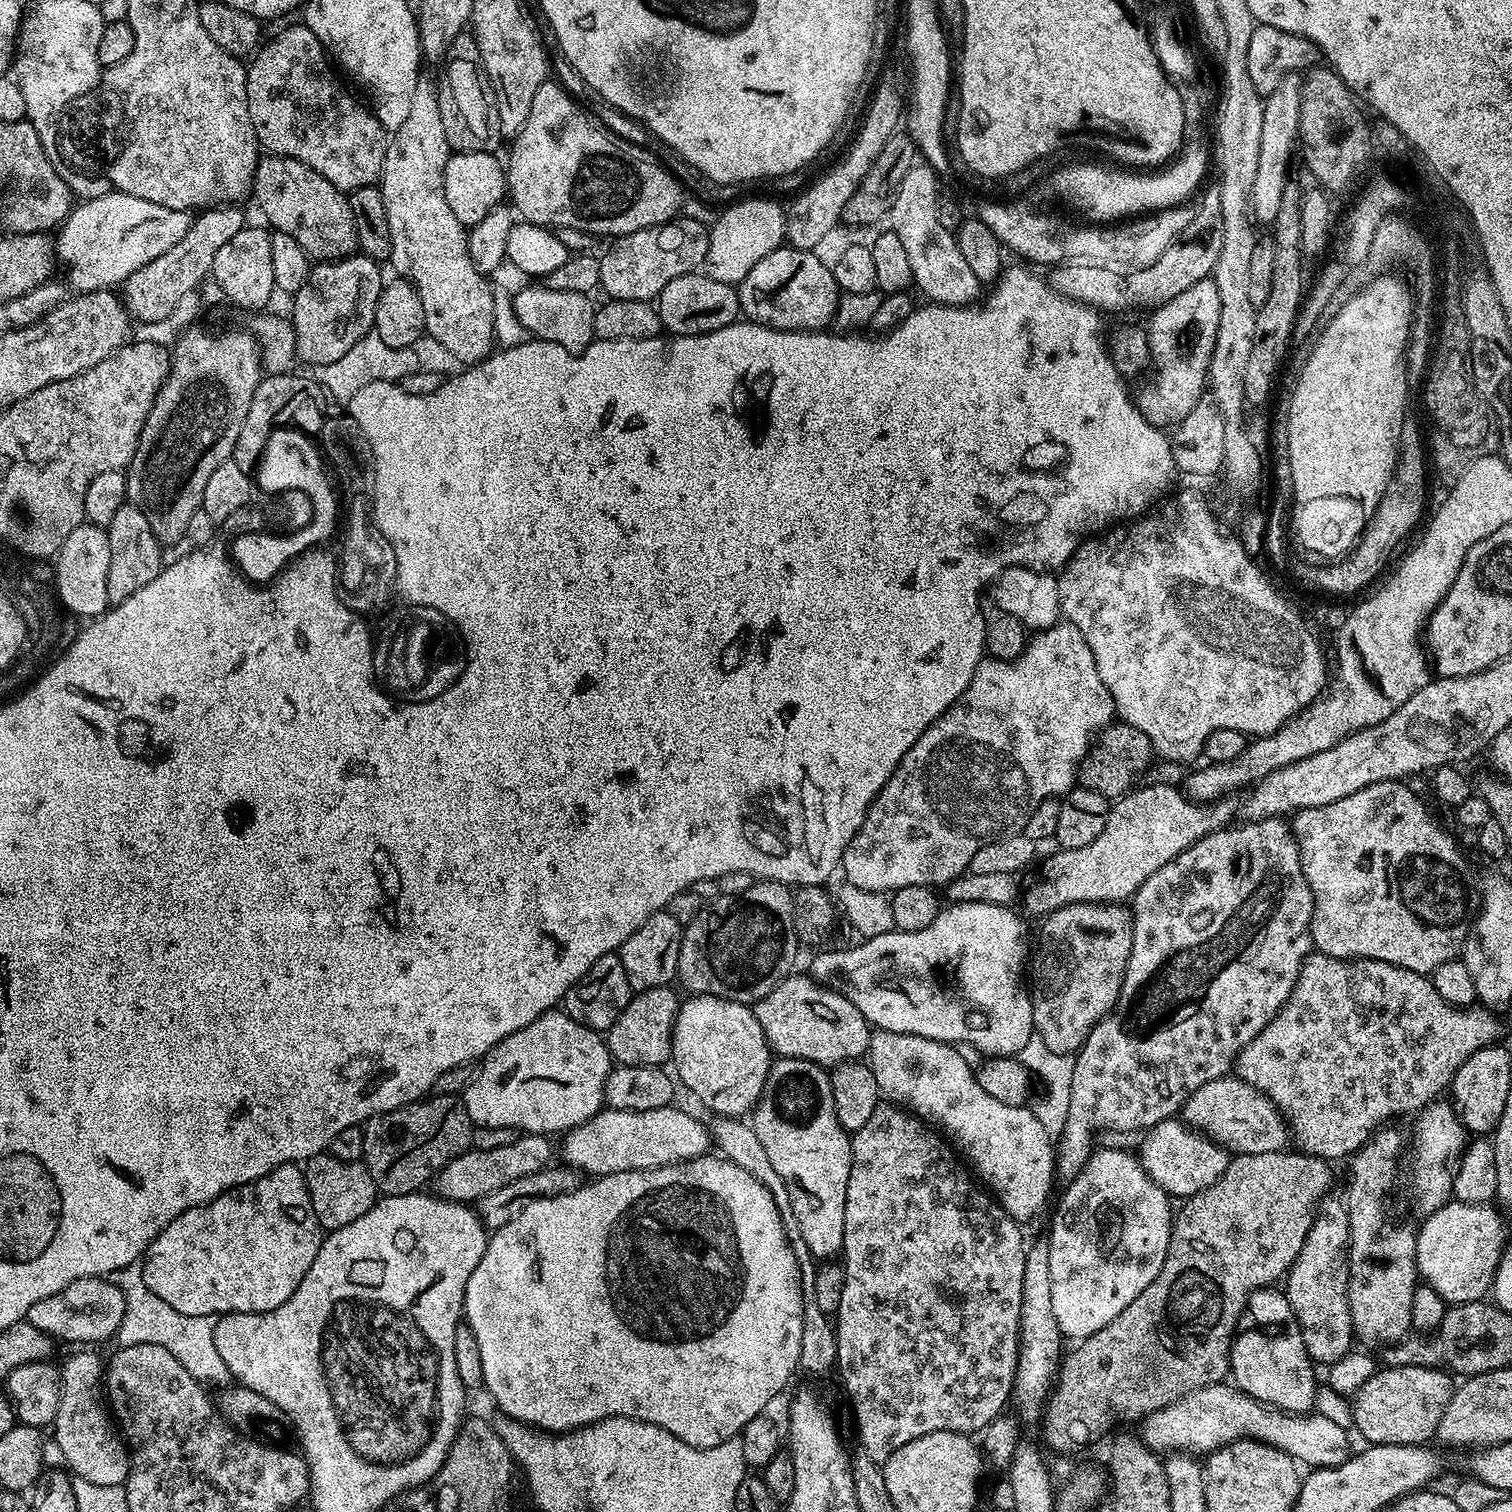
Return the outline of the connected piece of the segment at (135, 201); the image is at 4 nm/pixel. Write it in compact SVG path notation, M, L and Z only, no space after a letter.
M113 190L93 200L84 200L73 207L64 223L59 225L60 237L57 235L54 240L56 254L63 263L65 260L72 267L72 284L77 293L112 290L123 285L124 281L130 278L130 274L154 262L158 254L166 254L166 250L178 246L178 242L186 238L192 222L193 217L188 212L162 210L154 202L146 202L146 198L134 198L125 192Z

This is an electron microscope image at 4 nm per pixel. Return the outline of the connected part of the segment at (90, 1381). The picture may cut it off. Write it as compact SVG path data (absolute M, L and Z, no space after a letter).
M78 1350L75 1351L78 1352L70 1357L67 1358L66 1362L63 1364L61 1363L60 1366L60 1398L59 1398L59 1404L58 1404L58 1410L55 1412L55 1418L52 1423L52 1430L54 1430L54 1438L56 1440L56 1444L63 1456L63 1458L66 1460L66 1465L70 1470L71 1473L80 1480L84 1480L86 1482L91 1482L94 1484L94 1486L122 1486L128 1478L129 1474L129 1466L131 1464L131 1457L129 1449L127 1448L127 1445L125 1444L125 1441L113 1430L113 1432L110 1430L110 1426L112 1427L112 1420L109 1414L109 1411L104 1407L104 1409L101 1407L101 1404L103 1406L104 1404L104 1394L102 1391L102 1379L104 1376L104 1364L103 1361L99 1360L99 1358L92 1352L92 1350Z

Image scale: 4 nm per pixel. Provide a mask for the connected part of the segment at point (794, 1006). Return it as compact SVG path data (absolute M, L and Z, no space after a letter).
M789 974L779 986L757 1000L754 1011L758 1026L777 1057L809 1060L821 1066L860 1060L868 1051L870 1025L863 1014L840 992L816 983L811 975Z

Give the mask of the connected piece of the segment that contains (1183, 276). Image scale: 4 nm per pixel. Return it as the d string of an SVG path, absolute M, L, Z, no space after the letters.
M1065 263L1049 267L1046 279L1049 286L1064 299L1105 314L1104 312L1136 312L1139 308L1158 309L1170 302L1170 298L1178 298L1182 290L1190 290L1190 286L1200 280L1200 272L1160 272L1160 264L1153 264L1141 272L1124 275L1102 270L1101 267L1079 267Z

